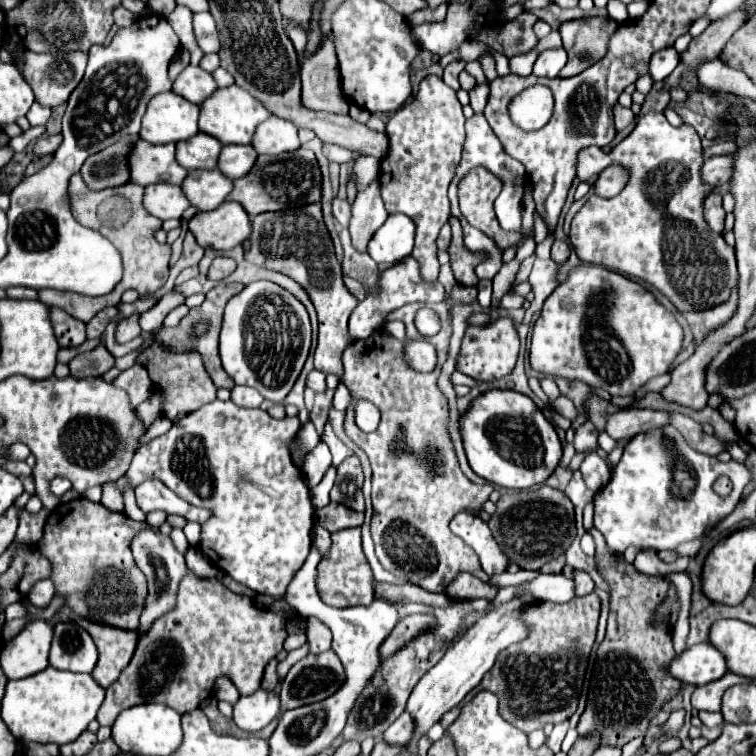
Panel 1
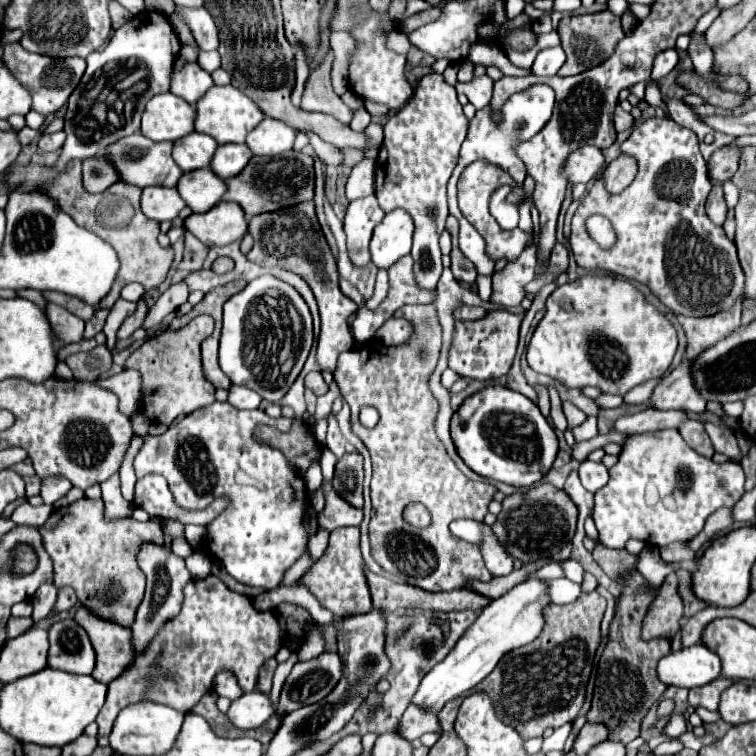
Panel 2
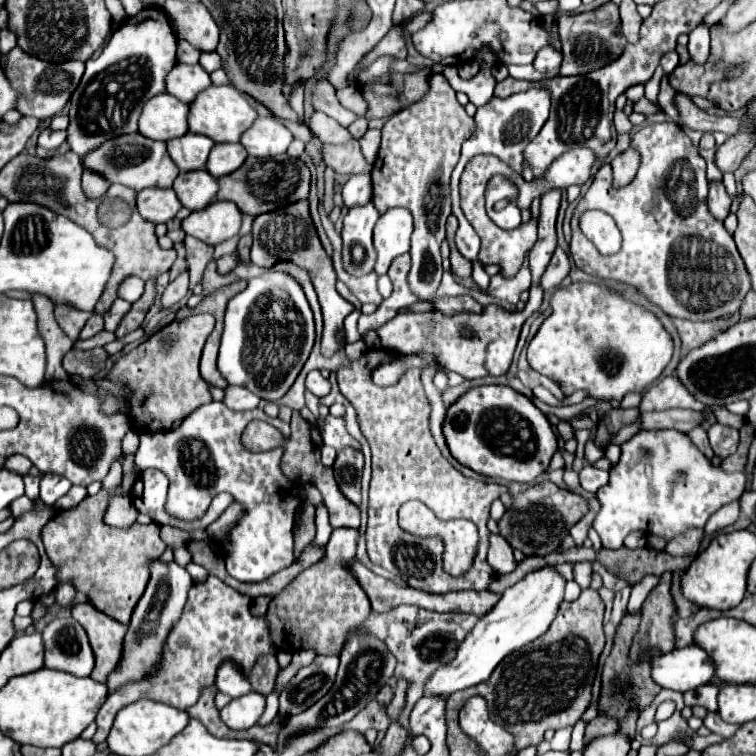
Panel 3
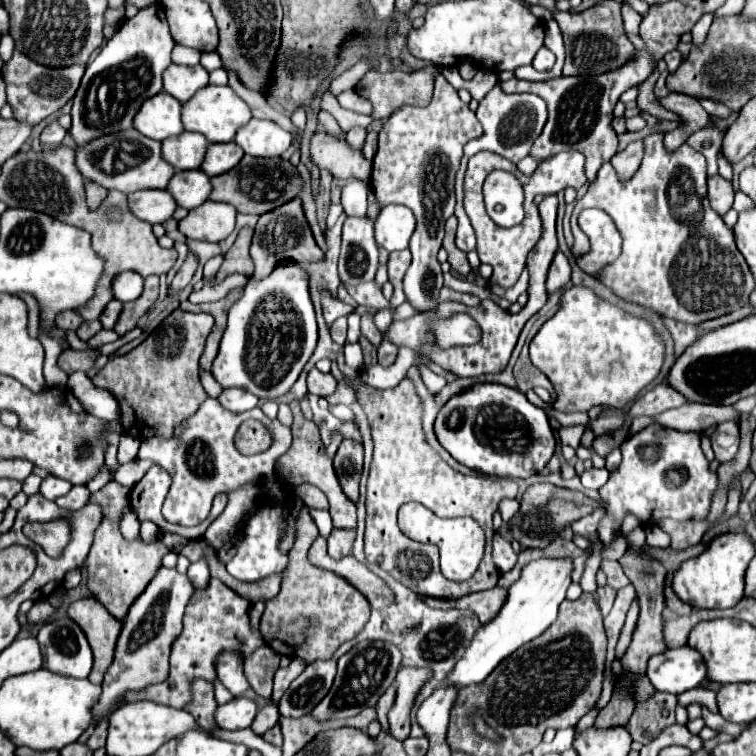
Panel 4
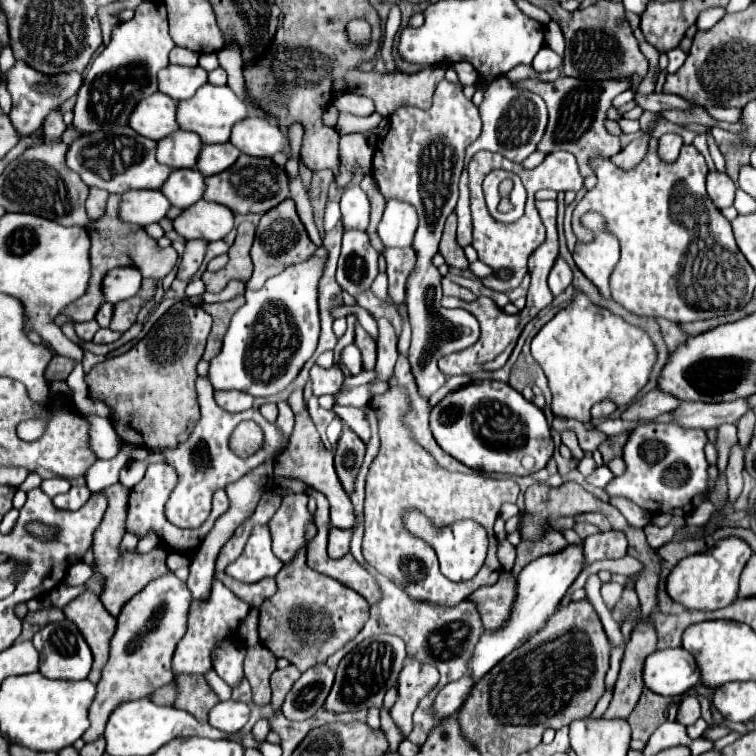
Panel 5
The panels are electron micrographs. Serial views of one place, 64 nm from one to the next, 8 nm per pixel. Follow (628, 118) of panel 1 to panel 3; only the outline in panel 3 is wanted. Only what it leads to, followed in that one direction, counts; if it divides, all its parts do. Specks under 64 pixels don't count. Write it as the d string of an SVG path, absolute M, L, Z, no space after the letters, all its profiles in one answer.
M616 110L616 114L614 114L614 126L616 126L618 134L626 134L626 132L632 130L632 124L630 124L628 116L622 110Z

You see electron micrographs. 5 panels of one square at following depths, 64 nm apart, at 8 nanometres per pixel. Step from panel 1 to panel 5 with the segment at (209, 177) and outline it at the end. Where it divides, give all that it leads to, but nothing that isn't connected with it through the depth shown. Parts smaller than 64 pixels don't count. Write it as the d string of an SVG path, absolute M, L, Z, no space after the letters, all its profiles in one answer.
M172 170L172 176L164 182L162 188L164 196L182 210L194 206L198 200L204 198L204 176L192 170Z

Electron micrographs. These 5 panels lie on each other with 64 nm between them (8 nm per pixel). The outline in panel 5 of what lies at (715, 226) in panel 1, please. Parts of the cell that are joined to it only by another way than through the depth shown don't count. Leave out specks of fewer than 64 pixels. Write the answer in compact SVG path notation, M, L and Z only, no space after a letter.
M708 172L708 196L710 200L716 204L718 210L724 210L728 206L732 206L734 202L734 182L730 180L728 174L720 174L720 172Z

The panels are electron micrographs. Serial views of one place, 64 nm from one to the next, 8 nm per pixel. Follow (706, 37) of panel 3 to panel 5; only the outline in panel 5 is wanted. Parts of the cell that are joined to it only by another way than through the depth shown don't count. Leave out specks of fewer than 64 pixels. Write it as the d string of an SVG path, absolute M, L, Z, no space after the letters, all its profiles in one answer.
M710 8L710 10L704 10L700 16L698 16L698 30L710 30L720 18L724 16L724 8Z

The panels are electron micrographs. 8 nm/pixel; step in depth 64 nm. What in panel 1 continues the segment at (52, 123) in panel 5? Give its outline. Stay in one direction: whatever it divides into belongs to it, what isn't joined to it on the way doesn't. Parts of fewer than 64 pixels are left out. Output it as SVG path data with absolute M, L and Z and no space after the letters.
M54 134L54 136L42 136L38 138L38 142L34 144L34 156L46 156L46 154L52 154L56 152L56 148L60 146L62 142L62 136L60 134Z

